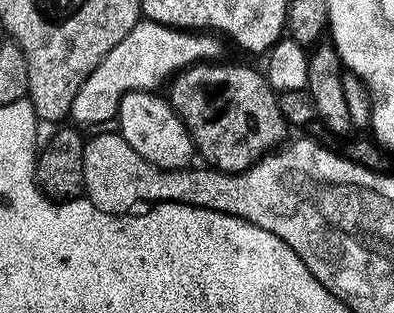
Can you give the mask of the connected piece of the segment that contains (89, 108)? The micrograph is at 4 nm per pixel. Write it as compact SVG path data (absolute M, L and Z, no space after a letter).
M142 20L103 56L99 68L83 80L83 88L79 88L79 96L75 96L75 104L71 104L69 118L82 127L93 126L96 122L112 123L117 116L117 106L121 98L132 90L158 89L161 81L172 79L188 66L195 66L199 62L217 60L222 57L220 37L209 32L190 32L177 30L174 26L164 26L158 22Z

